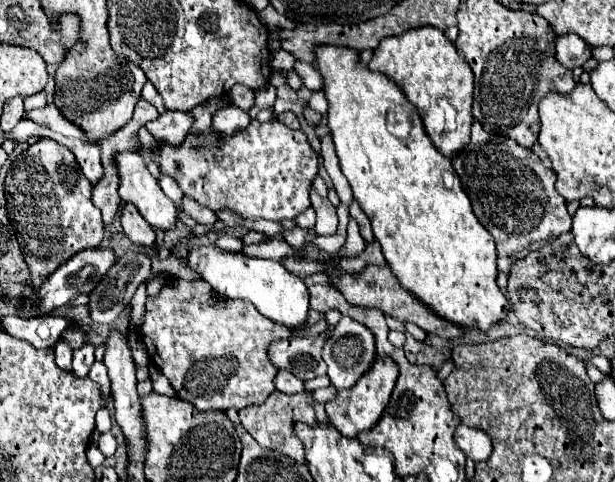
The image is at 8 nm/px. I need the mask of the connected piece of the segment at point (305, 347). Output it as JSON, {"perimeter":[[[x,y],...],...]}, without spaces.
{"perimeter":[[[328,333],[318,337],[292,337],[282,341],[272,341],[268,349],[270,361],[276,369],[286,369],[300,377],[302,381],[326,375],[326,363],[322,361],[322,345],[328,339]]]}

